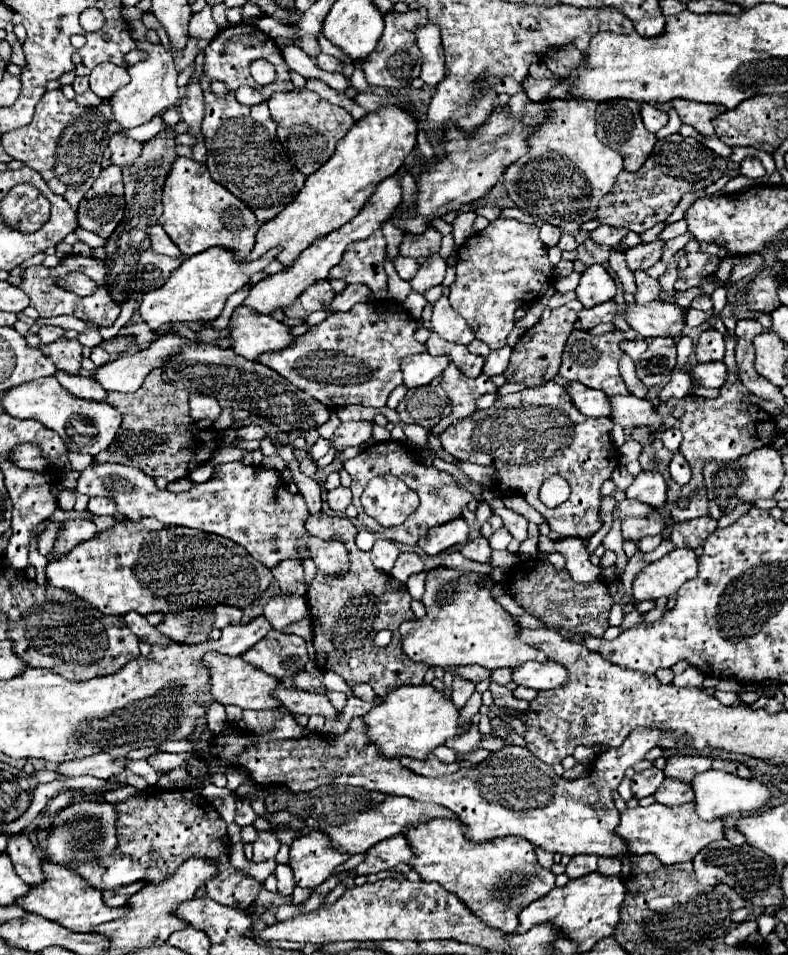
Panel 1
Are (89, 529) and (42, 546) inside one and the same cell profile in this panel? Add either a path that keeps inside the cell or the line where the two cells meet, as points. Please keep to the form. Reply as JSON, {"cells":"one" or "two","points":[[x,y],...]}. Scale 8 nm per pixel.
{"cells":"two","points":[[50,556],[52,550],[54,549],[54,542],[56,541],[56,538],[58,538],[58,534],[60,533],[61,523]]}

